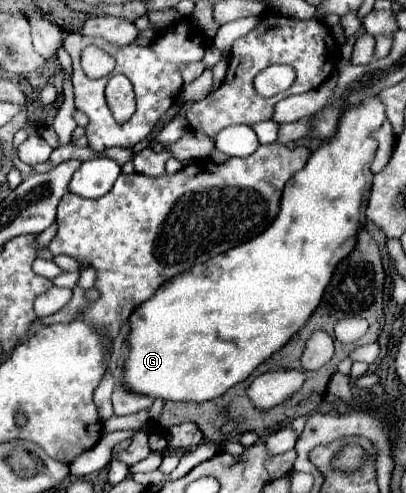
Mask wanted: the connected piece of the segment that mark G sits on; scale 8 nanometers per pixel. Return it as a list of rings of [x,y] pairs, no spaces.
[[[375,96],[375,98],[365,98],[363,102],[357,102],[355,106],[347,106],[347,110],[343,110],[343,114],[339,116],[339,122],[337,122],[337,128],[335,128],[335,134],[323,142],[307,160],[305,168],[299,170],[285,186],[283,190],[283,198],[281,198],[281,210],[279,210],[279,216],[275,218],[273,226],[269,226],[261,236],[253,238],[251,242],[247,244],[241,244],[241,246],[235,246],[215,258],[209,258],[203,264],[199,266],[193,266],[191,270],[185,270],[183,274],[167,280],[163,286],[159,286],[159,290],[147,300],[143,302],[135,314],[131,316],[131,332],[127,334],[125,338],[125,344],[129,348],[129,354],[125,356],[125,362],[123,362],[123,370],[121,370],[121,378],[119,382],[123,384],[125,390],[133,392],[133,394],[143,394],[143,396],[151,396],[151,398],[161,398],[161,400],[175,400],[175,402],[207,402],[207,400],[213,400],[213,398],[219,398],[223,396],[231,386],[235,386],[237,382],[243,382],[265,358],[269,358],[273,352],[277,352],[305,322],[307,318],[313,314],[313,310],[317,308],[321,296],[323,296],[323,290],[327,288],[331,276],[333,276],[333,270],[335,266],[353,250],[355,246],[355,240],[357,240],[357,232],[361,228],[361,206],[363,206],[363,192],[365,192],[365,198],[367,198],[367,192],[371,190],[371,178],[373,178],[373,172],[371,172],[371,162],[375,158],[375,152],[377,152],[377,140],[373,138],[373,132],[377,128],[381,128],[381,124],[385,122],[385,108],[383,108],[383,102]]]

